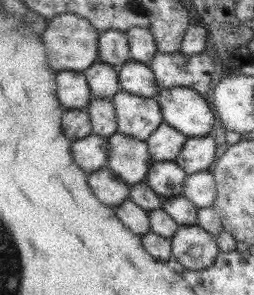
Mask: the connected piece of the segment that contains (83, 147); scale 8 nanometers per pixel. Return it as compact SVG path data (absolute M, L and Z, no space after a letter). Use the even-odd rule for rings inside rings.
M92 132L84 138L72 140L70 145L75 164L86 174L107 165L108 149L107 138Z

